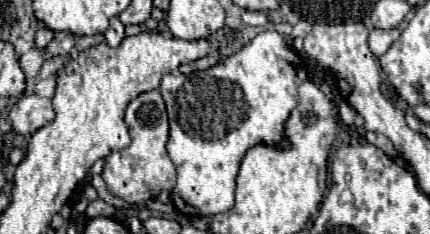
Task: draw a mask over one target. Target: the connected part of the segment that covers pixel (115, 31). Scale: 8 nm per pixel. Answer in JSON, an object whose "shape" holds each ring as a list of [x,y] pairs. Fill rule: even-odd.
{"shape":[[[114,16],[112,20],[110,20],[110,28],[104,32],[104,38],[106,38],[106,42],[108,42],[108,46],[112,46],[112,48],[116,48],[116,46],[120,46],[120,42],[124,40],[124,24]]]}

